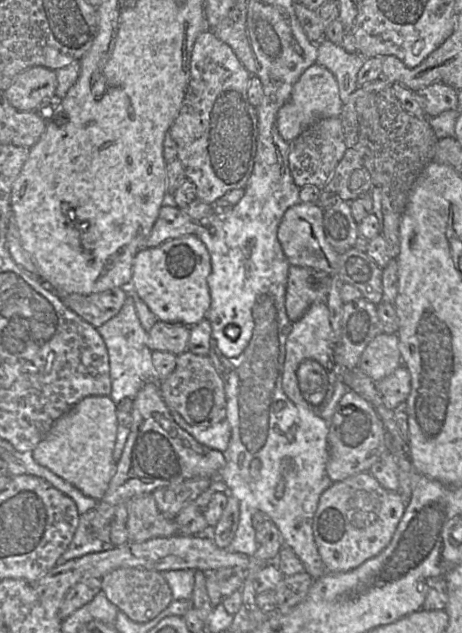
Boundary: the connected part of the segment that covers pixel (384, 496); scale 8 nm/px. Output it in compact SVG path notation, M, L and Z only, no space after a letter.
M369 472L332 483L321 494L313 518L313 536L326 571L351 571L380 554L389 545L405 506L399 492L384 489Z

